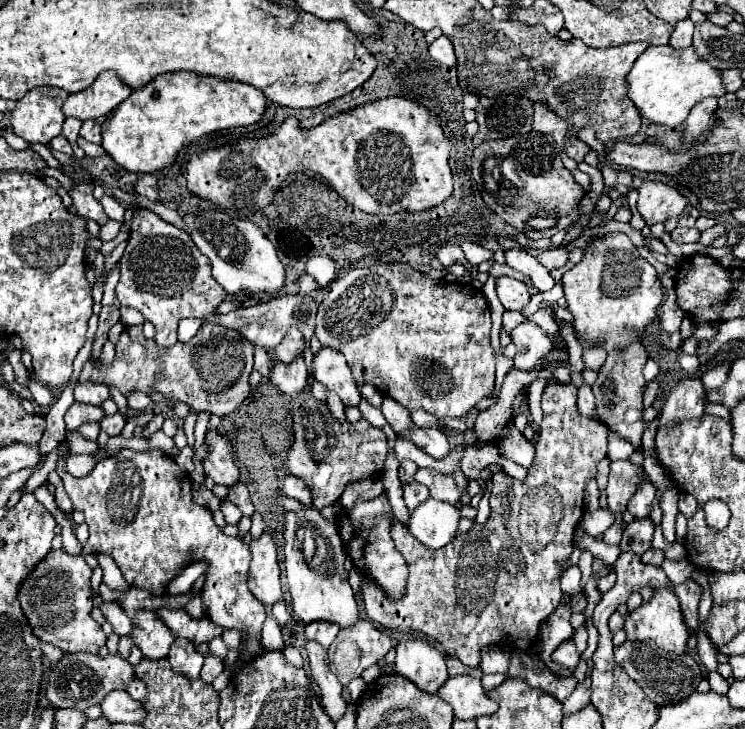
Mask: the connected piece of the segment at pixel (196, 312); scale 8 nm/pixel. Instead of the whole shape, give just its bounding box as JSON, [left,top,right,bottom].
[117,208,225,346]

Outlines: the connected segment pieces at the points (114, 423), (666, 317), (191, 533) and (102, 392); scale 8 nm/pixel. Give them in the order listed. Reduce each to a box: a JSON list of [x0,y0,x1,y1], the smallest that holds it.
[[101,412,125,436],[659,290,683,334],[55,448,267,658],[75,384,111,404]]

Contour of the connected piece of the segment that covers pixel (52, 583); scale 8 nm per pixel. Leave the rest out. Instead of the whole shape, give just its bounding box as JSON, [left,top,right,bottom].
[19,550,105,654]

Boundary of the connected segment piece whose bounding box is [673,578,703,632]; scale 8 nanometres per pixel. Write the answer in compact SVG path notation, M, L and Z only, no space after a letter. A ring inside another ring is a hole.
M689 578L681 584L677 584L673 592L677 594L677 598L681 602L685 624L691 628L691 632L695 632L697 624L699 624L699 602L703 596L703 588L693 578Z

